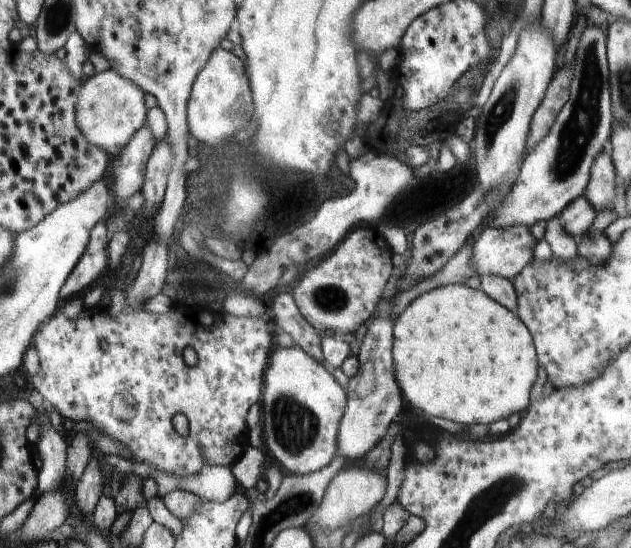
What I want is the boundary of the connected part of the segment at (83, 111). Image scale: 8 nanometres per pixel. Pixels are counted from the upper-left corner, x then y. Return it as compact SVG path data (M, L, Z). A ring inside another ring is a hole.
M112 68L87 79L77 112L78 123L90 143L102 147L110 157L120 158L138 131L148 125L150 107L146 103L146 94L140 85L122 77Z

